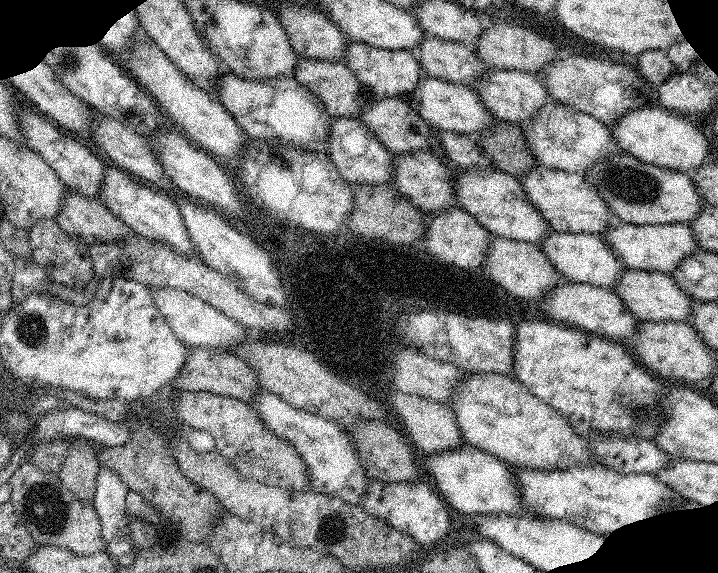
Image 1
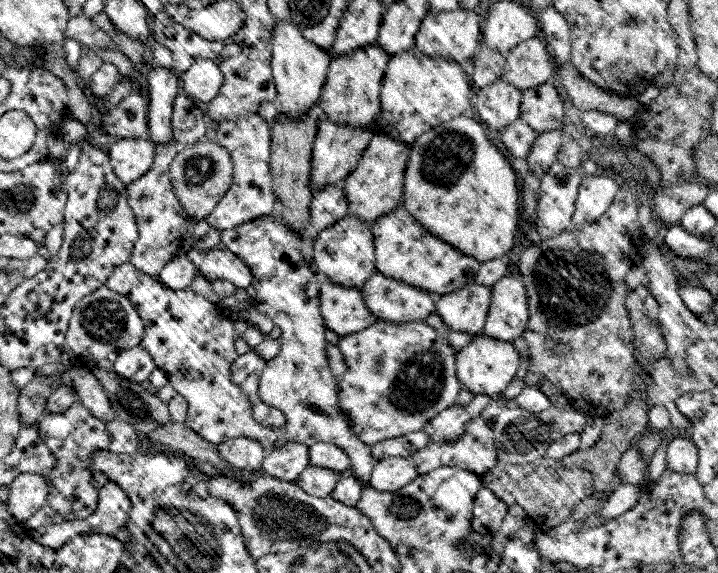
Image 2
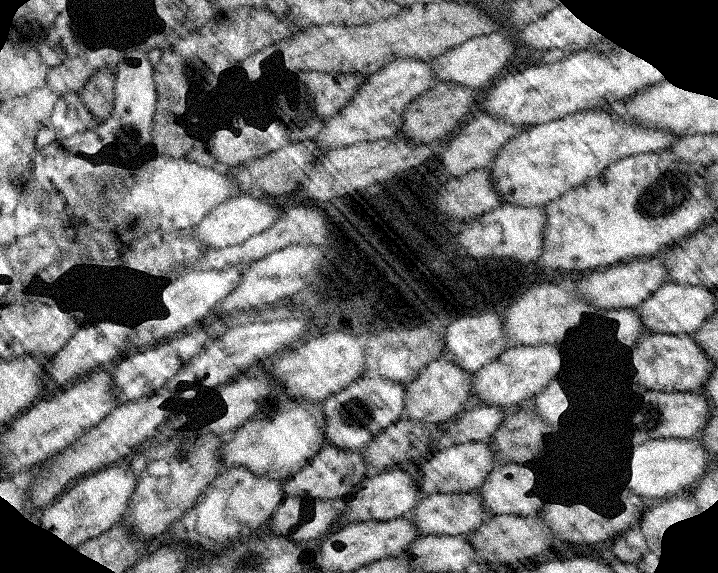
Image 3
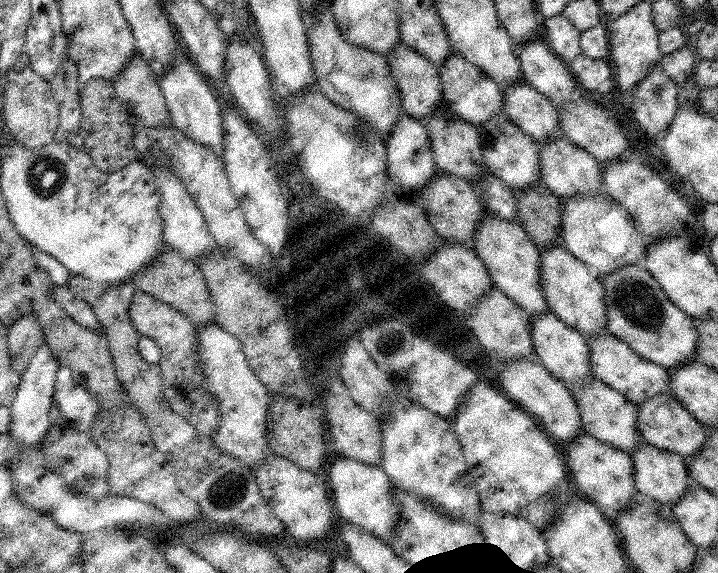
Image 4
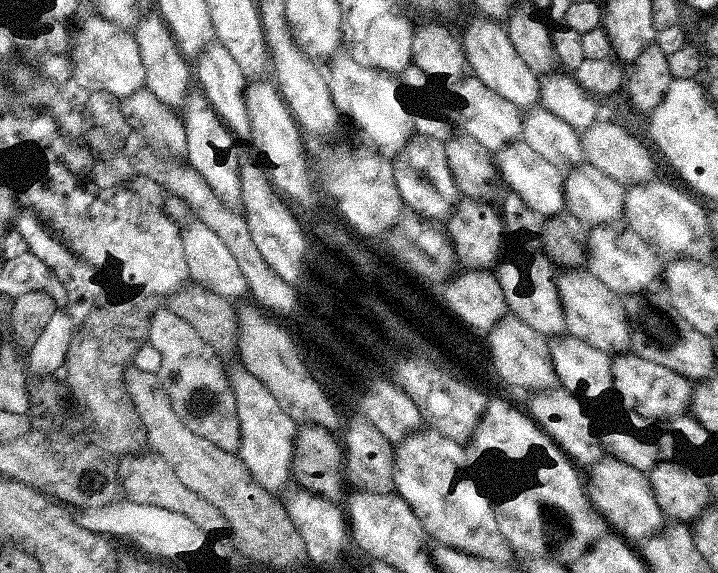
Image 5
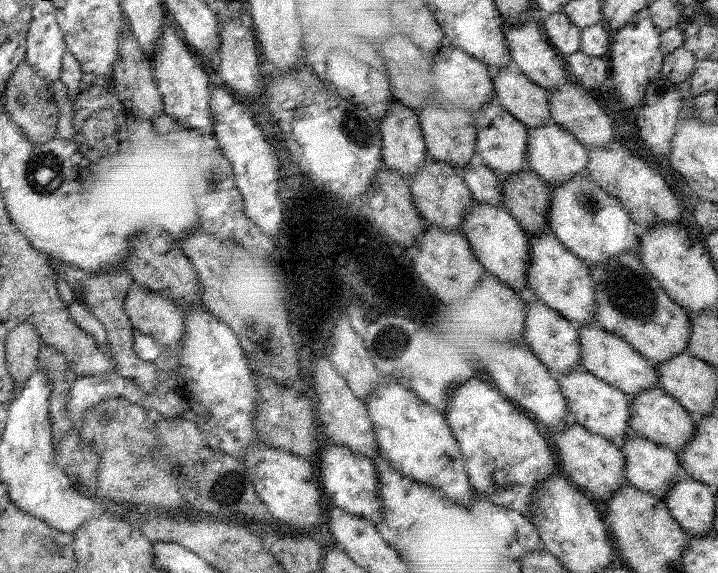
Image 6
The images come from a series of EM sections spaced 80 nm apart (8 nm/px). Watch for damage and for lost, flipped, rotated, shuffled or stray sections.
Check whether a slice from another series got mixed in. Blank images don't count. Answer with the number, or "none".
2

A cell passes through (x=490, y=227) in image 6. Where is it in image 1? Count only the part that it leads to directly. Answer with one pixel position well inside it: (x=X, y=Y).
(x=497, y=200)

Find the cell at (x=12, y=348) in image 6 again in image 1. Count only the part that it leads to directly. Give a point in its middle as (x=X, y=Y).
(x=81, y=467)

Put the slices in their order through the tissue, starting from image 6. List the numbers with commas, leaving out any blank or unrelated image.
6, 4, 1, 5, 3

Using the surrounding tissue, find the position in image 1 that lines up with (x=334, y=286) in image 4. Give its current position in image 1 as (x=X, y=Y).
(x=336, y=297)

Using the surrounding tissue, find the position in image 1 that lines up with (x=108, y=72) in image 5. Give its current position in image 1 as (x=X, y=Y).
(x=39, y=206)

